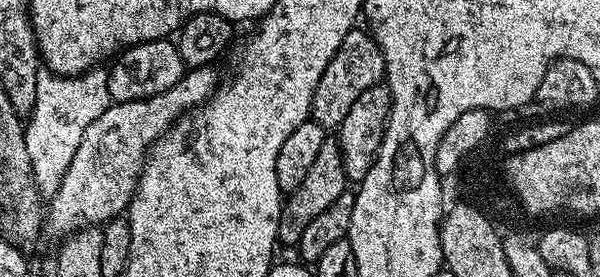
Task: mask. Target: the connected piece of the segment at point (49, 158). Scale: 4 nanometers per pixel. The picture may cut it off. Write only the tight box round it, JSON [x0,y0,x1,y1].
[25,64,113,199]

